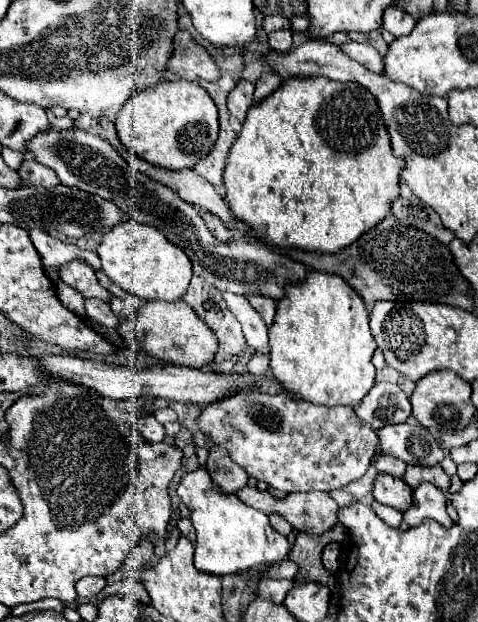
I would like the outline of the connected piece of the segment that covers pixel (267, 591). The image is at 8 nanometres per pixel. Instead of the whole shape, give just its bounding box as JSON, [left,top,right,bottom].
[259,578,295,604]

